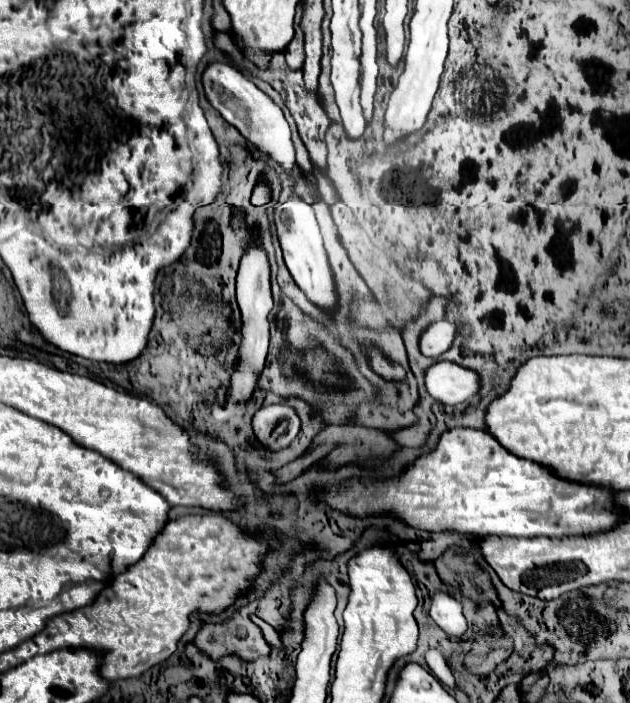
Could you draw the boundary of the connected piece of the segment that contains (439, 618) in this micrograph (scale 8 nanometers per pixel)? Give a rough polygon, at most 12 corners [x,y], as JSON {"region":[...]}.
{"region":[[436,592],[430,616],[448,638],[468,628],[462,604]]}

